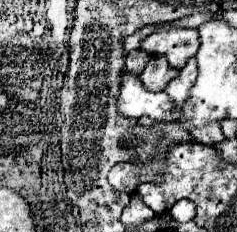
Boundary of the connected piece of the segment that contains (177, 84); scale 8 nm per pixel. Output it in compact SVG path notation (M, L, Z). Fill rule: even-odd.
M189 59L187 65L181 69L179 77L175 77L169 85L167 85L167 95L175 101L177 107L181 107L185 103L185 99L189 97L189 91L193 87L197 79L197 61L195 59Z

